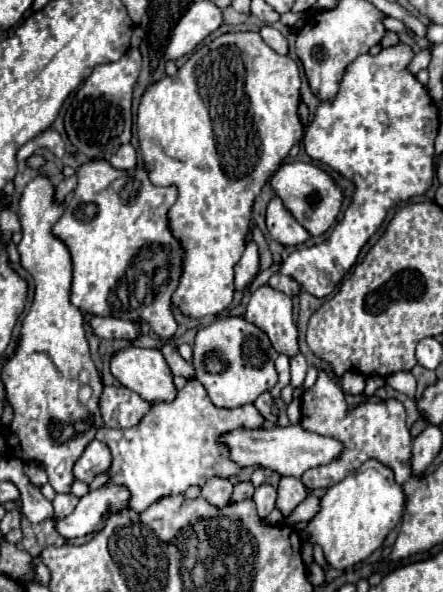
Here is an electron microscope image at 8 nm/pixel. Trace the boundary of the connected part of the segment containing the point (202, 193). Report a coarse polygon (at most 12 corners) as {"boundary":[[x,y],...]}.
{"boundary":[[222,34],[138,107],[184,268],[172,304],[234,296],[252,204],[304,136],[300,72]]}

